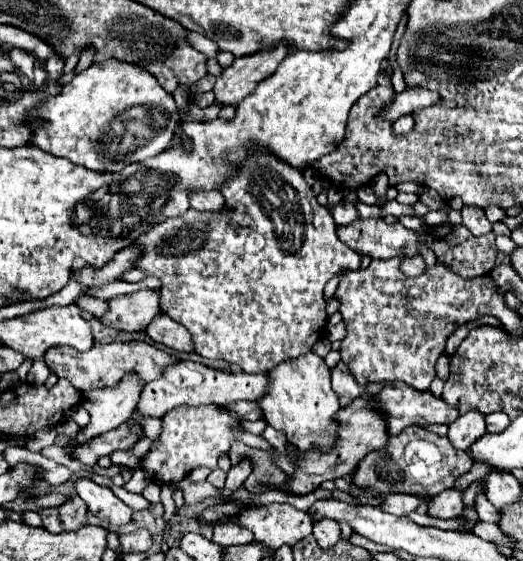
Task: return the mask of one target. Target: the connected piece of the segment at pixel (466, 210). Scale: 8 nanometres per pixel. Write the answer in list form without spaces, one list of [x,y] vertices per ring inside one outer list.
[[[464,205],[460,213],[462,213],[462,225],[468,227],[472,231],[472,235],[486,235],[492,231],[492,223],[488,221],[484,209]]]

